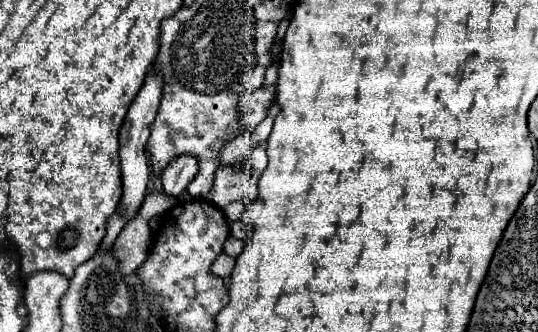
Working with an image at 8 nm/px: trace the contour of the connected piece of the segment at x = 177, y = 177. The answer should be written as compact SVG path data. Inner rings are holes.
M182 155L182 157L174 159L162 173L164 193L178 199L178 195L182 195L186 191L188 181L196 175L196 169L198 169L198 161L190 155Z

